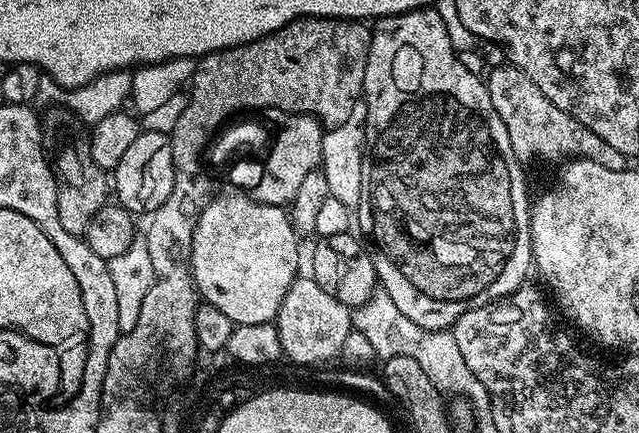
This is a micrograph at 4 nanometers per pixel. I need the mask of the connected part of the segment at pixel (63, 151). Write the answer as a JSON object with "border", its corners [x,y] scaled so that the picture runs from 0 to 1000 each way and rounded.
{"border":[[[75,242],[66,256],[61,293],[67,307],[67,353],[74,358],[74,374],[86,400],[89,499],[95,499],[102,536],[135,543],[139,508],[152,499],[161,476],[169,473],[169,395],[158,390],[152,370],[146,370],[138,293],[105,242]]]}

